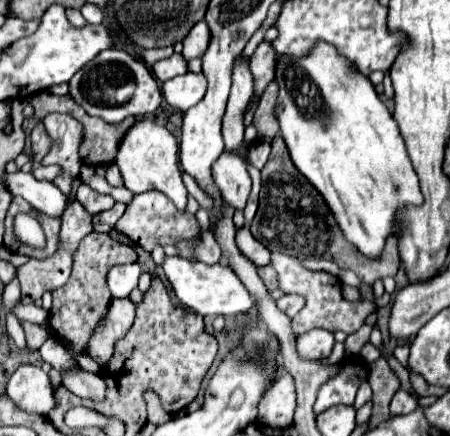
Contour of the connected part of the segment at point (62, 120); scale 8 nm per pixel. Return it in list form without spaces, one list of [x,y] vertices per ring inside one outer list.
[[[50,113],[42,119],[48,135],[52,137],[54,145],[48,151],[48,155],[42,159],[42,165],[58,163],[62,165],[62,175],[54,179],[54,183],[60,187],[62,193],[70,195],[70,183],[80,173],[82,161],[80,161],[80,143],[84,137],[84,127],[78,119],[68,117],[64,113]]]

